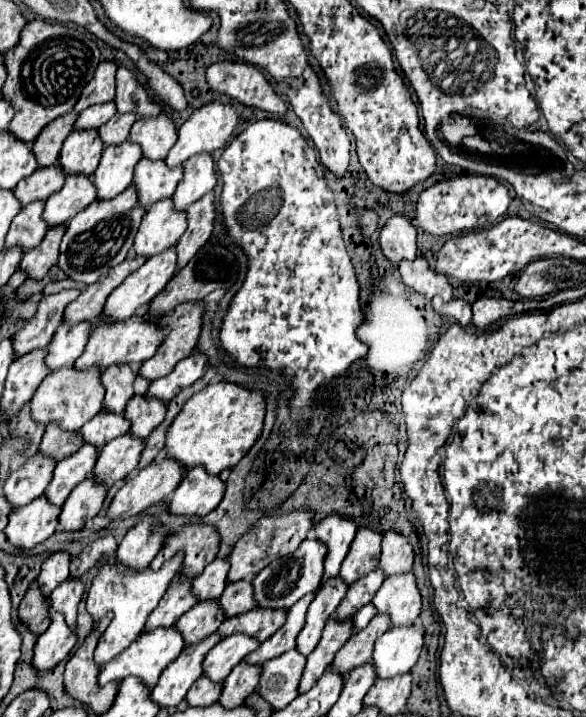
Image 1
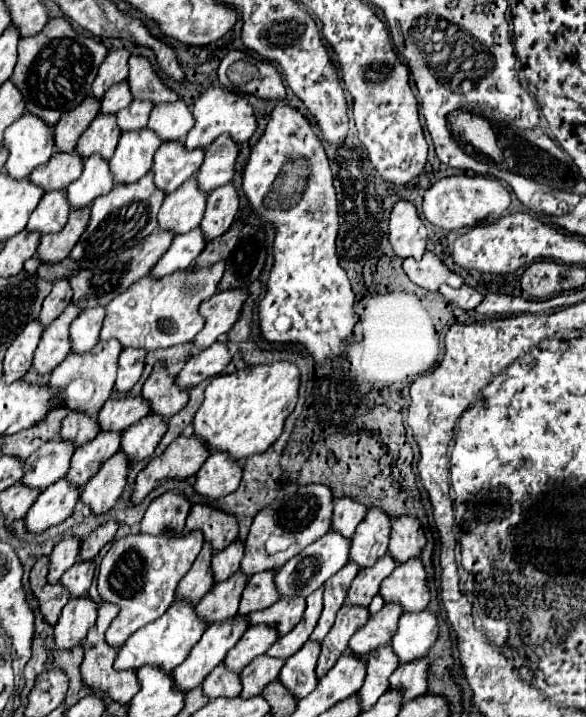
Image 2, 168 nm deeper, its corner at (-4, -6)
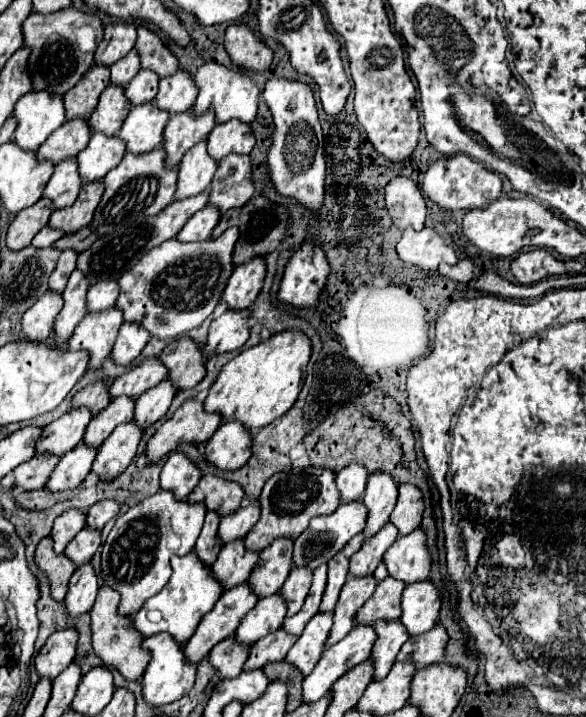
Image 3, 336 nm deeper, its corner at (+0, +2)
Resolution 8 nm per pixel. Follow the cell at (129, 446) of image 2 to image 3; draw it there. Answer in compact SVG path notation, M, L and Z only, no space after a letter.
M164 378L162 382L158 382L156 386L148 388L138 400L136 400L136 412L134 412L134 420L136 424L142 424L142 428L154 424L156 420L164 418L174 396L176 396L176 386Z

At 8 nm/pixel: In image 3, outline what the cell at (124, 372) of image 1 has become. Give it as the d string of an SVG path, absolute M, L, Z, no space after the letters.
M122 322L114 348L112 348L112 358L116 364L130 366L146 346L150 334L136 322Z

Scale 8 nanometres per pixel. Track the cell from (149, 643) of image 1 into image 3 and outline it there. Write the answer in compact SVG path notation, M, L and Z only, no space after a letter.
M196 550L188 552L186 556L172 556L170 564L172 564L172 576L168 584L156 596L144 602L144 606L134 616L134 626L140 630L144 638L154 636L156 632L170 632L172 636L176 636L176 640L186 642L194 634L202 616L210 612L210 608L218 602L224 588L212 576L210 566L200 564Z

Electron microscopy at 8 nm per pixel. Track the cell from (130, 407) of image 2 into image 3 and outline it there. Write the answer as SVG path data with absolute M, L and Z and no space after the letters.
M148 356L140 360L136 366L130 366L130 370L122 376L118 376L110 384L110 396L116 398L120 394L138 398L148 388L156 386L156 382L164 380L168 374L168 368L160 362L160 356Z

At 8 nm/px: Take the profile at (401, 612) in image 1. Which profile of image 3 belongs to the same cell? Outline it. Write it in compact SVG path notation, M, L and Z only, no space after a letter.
M422 528L400 536L384 554L384 562L388 566L388 574L404 584L412 584L416 580L426 580L432 558L426 546L426 534Z

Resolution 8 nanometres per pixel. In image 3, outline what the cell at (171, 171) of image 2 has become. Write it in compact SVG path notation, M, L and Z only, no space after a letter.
M208 108L204 114L196 116L194 110L172 114L164 130L164 148L168 152L168 166L178 166L182 156L200 140L208 138L210 130L216 126L214 112Z

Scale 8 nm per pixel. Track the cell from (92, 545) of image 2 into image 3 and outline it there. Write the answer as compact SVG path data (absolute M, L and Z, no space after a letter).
M106 498L96 502L90 510L88 510L88 526L94 526L98 530L104 528L104 524L112 518L116 518L120 514L120 504L114 498Z

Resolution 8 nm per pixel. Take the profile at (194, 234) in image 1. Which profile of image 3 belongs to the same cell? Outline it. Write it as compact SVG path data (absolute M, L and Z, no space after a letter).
M228 154L220 160L210 188L212 196L208 204L216 204L222 212L244 206L254 194L250 156Z

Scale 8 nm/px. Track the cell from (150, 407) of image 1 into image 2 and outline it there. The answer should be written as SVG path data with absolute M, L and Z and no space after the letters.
M156 364L150 378L144 382L142 398L150 404L150 412L168 420L176 412L180 412L188 402L188 390L180 390L174 386L174 378L166 374L162 364Z

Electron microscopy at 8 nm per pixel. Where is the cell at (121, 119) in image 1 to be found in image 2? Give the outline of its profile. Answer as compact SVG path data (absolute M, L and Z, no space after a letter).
M134 100L128 108L124 108L124 112L116 114L116 122L120 132L132 132L132 130L140 130L144 128L144 124L148 122L148 112L152 110L152 104L144 104L142 100Z

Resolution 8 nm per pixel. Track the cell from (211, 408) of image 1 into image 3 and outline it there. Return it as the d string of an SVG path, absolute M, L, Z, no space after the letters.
M298 328L282 330L268 340L242 350L222 368L220 376L210 386L204 400L206 412L220 412L228 420L240 420L248 430L268 426L272 420L288 412L296 402L302 388L302 374L310 356L310 338Z

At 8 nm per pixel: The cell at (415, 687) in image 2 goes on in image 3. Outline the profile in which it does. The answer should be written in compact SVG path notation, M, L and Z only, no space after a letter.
M438 622L428 632L410 636L400 650L398 660L416 660L416 668L422 668L422 666L440 662L444 658L446 644L448 644L446 628Z

